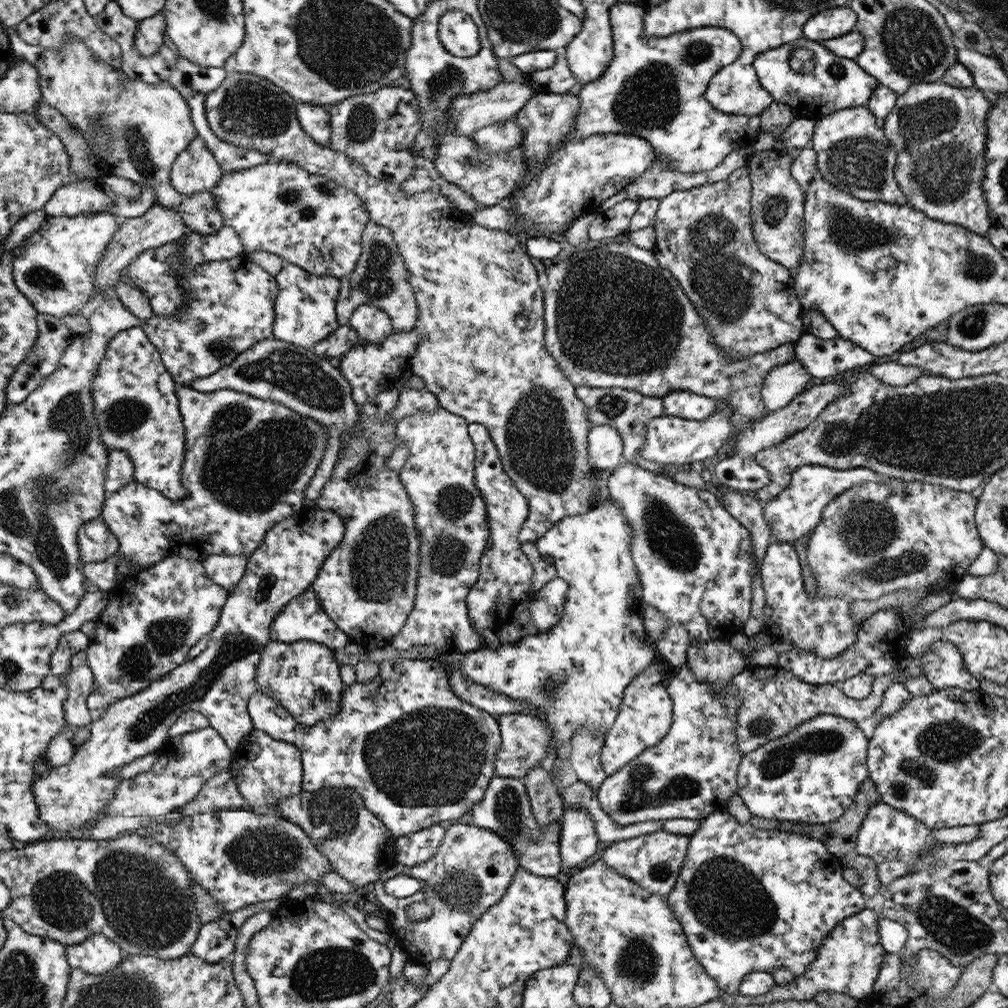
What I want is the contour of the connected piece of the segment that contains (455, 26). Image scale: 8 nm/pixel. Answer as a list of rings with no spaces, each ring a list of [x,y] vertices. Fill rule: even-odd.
[[[446,12],[438,20],[438,32],[439,40],[452,55],[468,57],[478,53],[480,44],[476,26],[464,12]]]

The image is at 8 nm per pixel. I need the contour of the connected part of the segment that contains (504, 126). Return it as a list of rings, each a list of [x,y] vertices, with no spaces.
[[[516,116],[491,126],[480,128],[473,133],[475,145],[489,155],[509,151],[523,140],[523,131],[517,126]]]

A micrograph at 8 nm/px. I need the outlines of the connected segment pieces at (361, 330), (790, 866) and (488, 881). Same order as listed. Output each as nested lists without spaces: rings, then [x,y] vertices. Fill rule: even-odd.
[[[366,304],[354,308],[347,325],[358,334],[359,338],[368,343],[382,342],[393,331],[388,314],[382,309]]]
[[[714,812],[700,821],[700,827],[690,836],[689,849],[686,851],[685,862],[682,863],[681,875],[673,891],[665,896],[675,904],[675,912],[679,912],[679,920],[683,920],[683,928],[687,928],[686,940],[691,940],[691,948],[695,948],[695,956],[699,956],[702,965],[709,976],[716,980],[719,988],[725,994],[735,994],[739,991],[742,980],[751,972],[770,973],[776,968],[784,968],[794,977],[801,976],[808,966],[817,958],[817,953],[822,940],[844,918],[858,913],[865,908],[865,900],[858,892],[857,887],[850,884],[842,877],[840,857],[829,854],[825,845],[818,840],[793,832],[757,829],[749,823],[741,825],[727,812]]]
[[[456,823],[446,828],[444,838],[438,847],[438,852],[431,859],[417,866],[403,866],[396,862],[391,868],[382,871],[379,878],[374,880],[372,893],[376,898],[377,906],[384,914],[384,922],[387,924],[386,927],[389,932],[395,938],[395,942],[405,951],[409,960],[425,967],[431,960],[437,960],[437,958],[451,960],[457,954],[462,940],[473,930],[473,924],[477,922],[478,918],[485,911],[493,907],[499,899],[506,895],[510,880],[513,879],[517,868],[518,860],[516,859],[516,854],[512,846],[502,836],[488,828]],[[397,874],[427,881],[429,887],[423,891],[417,890],[414,894],[405,898],[393,898],[393,896],[385,894],[383,887],[388,878]],[[411,902],[425,902],[425,904],[429,904],[431,906],[431,916],[427,920],[421,920],[421,922],[409,922],[407,916],[405,916],[405,906],[411,904]]]

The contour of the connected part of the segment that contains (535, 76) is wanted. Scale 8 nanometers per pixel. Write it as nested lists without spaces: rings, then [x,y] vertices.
[[[564,47],[555,50],[555,62],[551,68],[524,73],[522,82],[539,93],[567,93],[576,84],[576,78],[566,65],[565,51]]]

